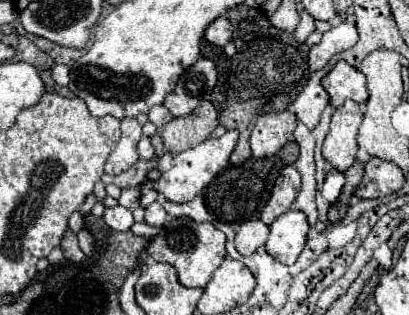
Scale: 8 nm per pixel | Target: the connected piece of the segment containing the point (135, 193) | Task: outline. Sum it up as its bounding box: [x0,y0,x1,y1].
[118,187,140,209]

